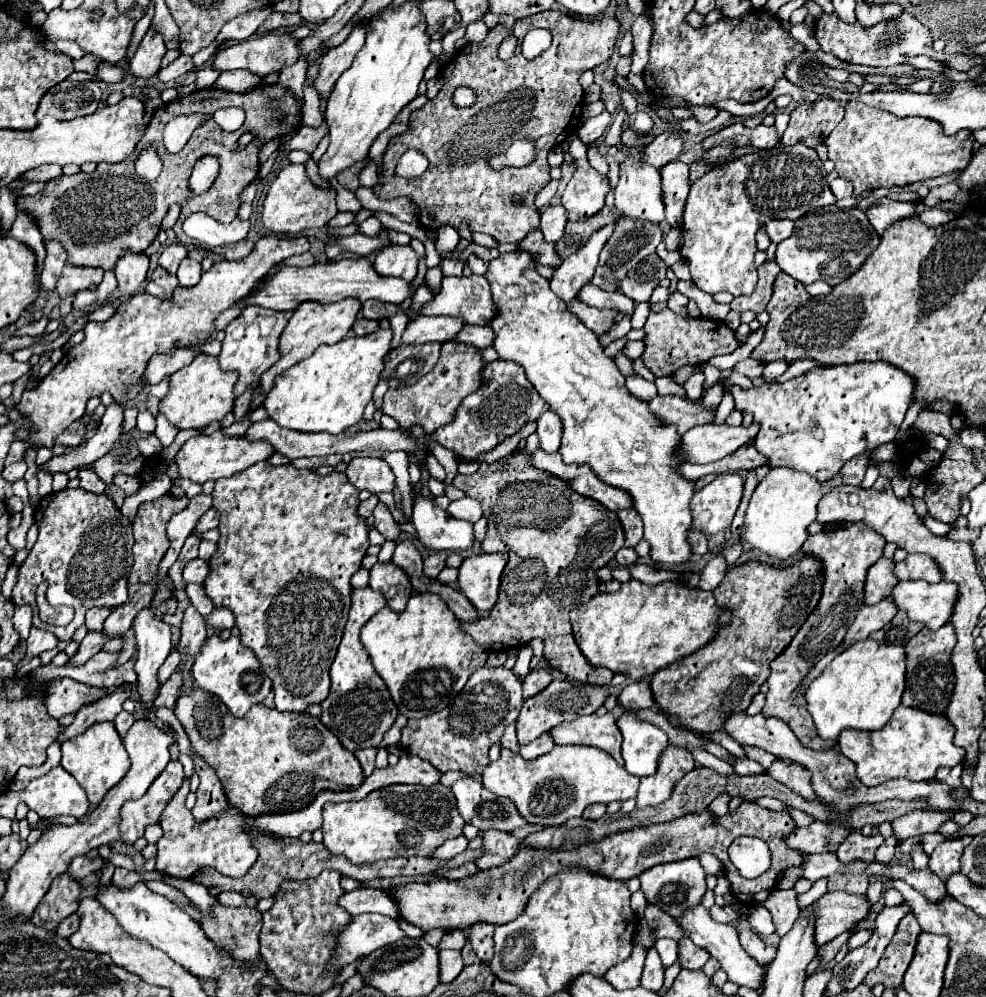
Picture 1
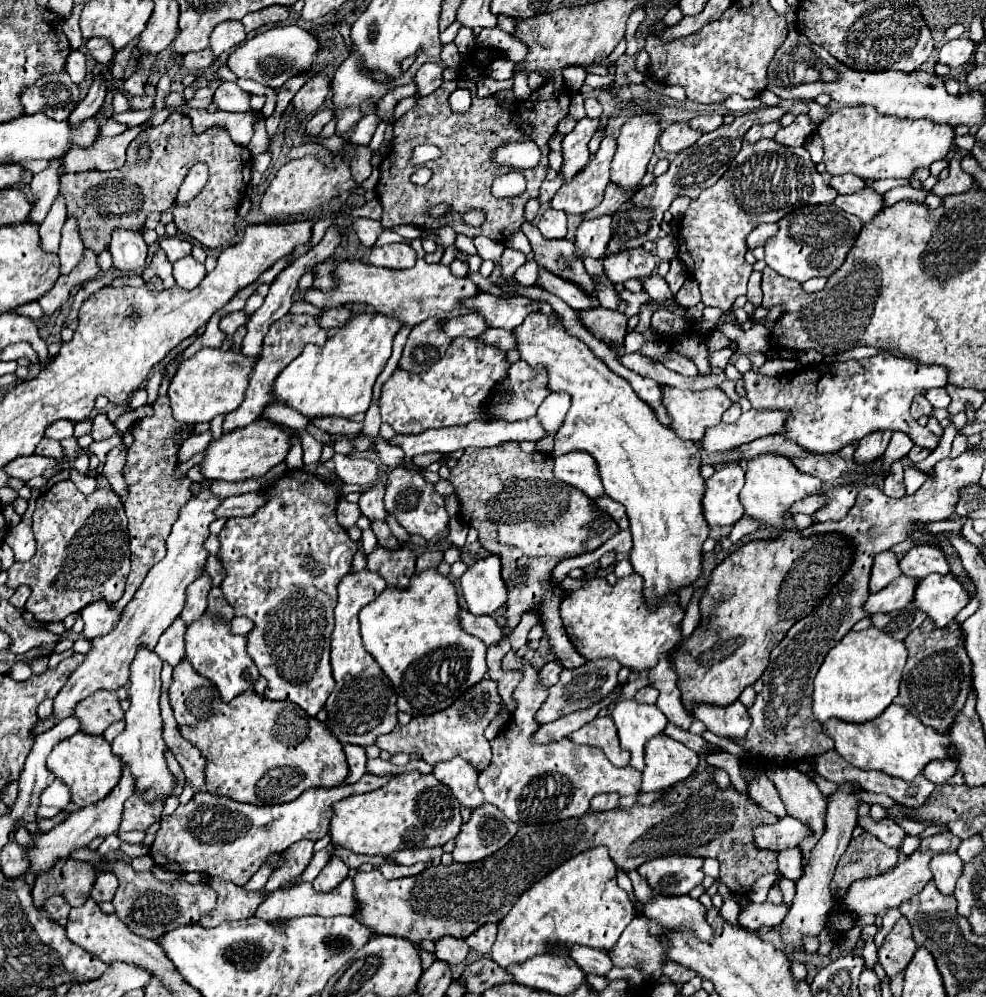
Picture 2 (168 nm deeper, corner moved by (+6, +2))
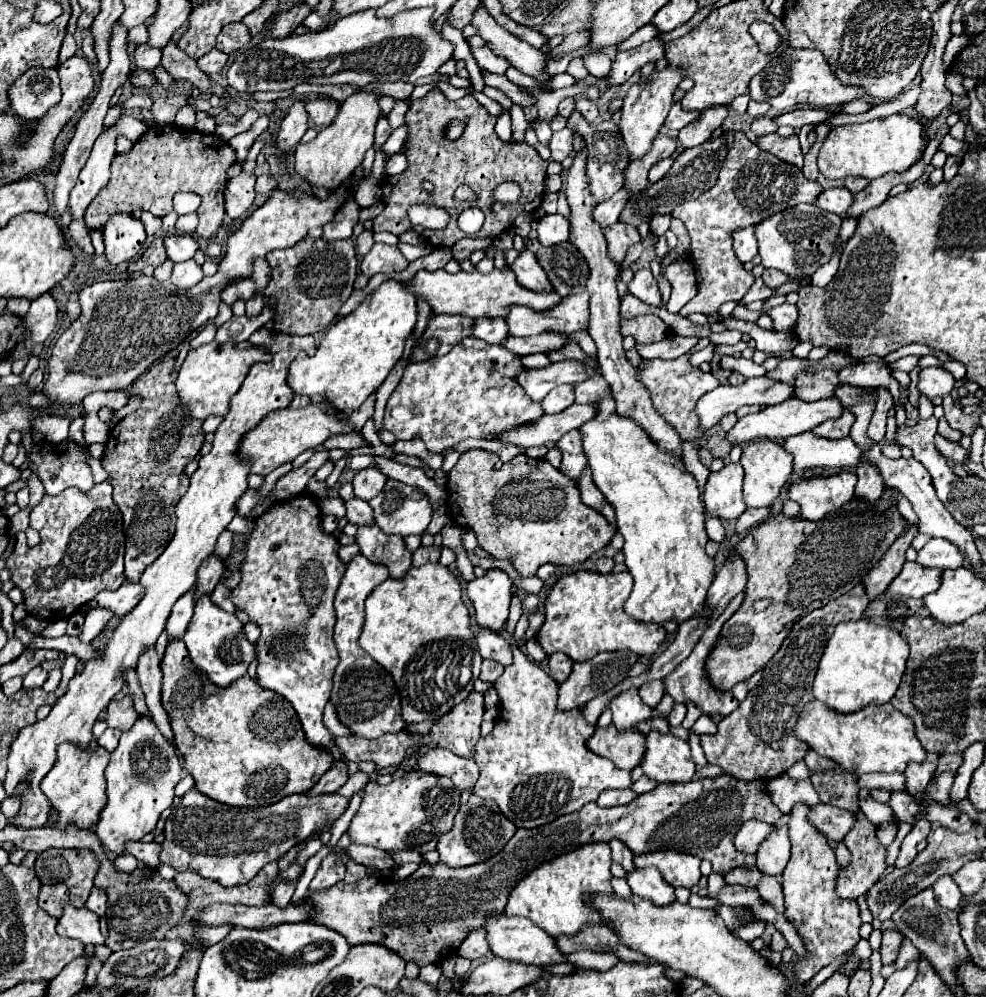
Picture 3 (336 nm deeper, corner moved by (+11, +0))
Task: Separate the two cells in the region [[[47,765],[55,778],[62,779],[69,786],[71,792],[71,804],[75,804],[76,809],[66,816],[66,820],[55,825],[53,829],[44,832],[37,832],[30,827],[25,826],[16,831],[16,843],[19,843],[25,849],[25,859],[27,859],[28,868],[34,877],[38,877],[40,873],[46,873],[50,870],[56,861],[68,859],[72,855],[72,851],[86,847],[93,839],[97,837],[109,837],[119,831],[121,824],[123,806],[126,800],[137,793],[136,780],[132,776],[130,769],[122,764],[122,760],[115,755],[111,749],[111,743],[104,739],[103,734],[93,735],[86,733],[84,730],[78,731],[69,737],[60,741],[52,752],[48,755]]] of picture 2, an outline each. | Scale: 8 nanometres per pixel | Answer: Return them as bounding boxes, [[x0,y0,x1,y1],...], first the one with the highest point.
[[47,730,124,808],[15,767,136,877]]

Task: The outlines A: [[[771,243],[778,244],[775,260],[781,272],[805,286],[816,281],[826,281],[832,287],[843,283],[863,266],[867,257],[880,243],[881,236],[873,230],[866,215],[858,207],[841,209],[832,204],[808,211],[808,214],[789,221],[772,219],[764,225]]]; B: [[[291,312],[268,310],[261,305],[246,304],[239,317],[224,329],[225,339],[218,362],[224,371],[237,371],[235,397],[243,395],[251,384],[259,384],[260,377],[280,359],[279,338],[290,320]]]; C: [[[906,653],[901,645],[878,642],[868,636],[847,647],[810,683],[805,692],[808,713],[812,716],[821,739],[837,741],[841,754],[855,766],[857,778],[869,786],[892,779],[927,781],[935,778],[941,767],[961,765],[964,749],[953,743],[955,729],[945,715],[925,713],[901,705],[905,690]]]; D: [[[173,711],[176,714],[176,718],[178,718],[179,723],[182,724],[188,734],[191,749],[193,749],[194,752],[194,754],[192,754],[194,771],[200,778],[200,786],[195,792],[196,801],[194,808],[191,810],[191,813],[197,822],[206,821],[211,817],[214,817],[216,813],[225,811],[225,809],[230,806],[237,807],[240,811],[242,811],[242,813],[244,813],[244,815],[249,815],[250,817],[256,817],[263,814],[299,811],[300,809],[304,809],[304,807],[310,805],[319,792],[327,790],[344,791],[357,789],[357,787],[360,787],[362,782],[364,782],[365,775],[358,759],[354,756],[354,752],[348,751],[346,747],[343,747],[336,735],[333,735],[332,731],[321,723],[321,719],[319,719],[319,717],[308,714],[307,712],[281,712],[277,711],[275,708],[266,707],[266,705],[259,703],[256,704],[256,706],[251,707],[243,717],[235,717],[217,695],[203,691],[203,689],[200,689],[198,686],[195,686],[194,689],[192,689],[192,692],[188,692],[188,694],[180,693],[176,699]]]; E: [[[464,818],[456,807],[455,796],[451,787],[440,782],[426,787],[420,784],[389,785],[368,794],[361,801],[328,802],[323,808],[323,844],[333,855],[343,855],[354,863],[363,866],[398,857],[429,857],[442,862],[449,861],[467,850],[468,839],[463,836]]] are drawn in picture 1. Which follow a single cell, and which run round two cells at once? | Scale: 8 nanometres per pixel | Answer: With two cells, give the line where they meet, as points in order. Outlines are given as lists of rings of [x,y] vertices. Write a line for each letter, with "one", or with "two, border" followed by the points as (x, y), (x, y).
A: two, border (794, 221), (792, 232), (777, 243)
B: one
C: two, border (900, 703), (888, 720), (879, 728), (844, 728), (839, 733), (837, 740)
D: two, border (194, 753), (199, 754), (215, 771), (221, 783), (223, 793), (230, 805)
E: two, border (462, 835), (447, 839), (429, 856)

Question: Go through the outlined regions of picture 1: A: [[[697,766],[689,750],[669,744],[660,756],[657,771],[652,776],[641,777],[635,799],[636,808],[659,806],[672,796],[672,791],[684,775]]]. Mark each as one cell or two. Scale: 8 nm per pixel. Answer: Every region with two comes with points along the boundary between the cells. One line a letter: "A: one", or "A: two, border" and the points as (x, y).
A: one

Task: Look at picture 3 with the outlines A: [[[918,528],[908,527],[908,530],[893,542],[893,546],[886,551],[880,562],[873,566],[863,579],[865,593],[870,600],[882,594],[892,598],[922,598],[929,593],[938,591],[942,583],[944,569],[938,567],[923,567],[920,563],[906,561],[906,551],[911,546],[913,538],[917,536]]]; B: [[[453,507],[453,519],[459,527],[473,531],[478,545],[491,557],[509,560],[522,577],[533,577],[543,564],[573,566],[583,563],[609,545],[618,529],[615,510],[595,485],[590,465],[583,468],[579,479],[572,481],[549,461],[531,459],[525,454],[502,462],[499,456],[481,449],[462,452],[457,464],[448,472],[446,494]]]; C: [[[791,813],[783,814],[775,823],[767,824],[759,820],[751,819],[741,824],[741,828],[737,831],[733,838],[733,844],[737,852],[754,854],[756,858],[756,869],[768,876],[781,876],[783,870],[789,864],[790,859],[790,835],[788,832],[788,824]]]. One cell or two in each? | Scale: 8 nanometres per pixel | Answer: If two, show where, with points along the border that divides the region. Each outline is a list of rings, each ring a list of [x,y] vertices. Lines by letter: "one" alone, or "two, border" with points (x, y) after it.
A: two, border (906, 561), (895, 578), (883, 591), (884, 593)
B: two, border (576, 482), (579, 498), (614, 525)
C: two, border (772, 824), (773, 829), (760, 841), (754, 853)

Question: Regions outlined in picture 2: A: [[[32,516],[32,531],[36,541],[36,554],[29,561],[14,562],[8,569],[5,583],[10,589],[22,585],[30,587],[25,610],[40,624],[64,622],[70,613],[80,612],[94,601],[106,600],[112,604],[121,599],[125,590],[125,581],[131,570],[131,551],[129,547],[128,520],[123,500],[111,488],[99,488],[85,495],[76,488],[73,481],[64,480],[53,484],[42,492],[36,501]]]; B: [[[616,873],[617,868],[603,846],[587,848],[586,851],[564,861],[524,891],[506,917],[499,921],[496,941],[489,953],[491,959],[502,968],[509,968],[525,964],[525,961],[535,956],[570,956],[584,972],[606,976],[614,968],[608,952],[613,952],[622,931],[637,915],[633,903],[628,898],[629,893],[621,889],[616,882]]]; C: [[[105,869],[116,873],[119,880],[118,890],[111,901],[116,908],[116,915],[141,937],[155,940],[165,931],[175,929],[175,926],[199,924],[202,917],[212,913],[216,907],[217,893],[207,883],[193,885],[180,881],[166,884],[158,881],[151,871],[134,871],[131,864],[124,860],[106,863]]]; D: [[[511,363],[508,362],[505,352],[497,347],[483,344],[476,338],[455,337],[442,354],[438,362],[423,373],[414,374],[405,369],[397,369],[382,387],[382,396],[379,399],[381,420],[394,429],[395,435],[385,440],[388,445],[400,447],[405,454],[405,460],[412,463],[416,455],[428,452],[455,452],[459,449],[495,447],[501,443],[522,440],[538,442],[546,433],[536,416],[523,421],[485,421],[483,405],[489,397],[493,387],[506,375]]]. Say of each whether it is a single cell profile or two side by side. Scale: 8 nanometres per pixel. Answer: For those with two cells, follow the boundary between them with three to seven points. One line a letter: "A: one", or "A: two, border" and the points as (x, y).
A: one
B: two, border (607, 952), (587, 945), (577, 945), (571, 946), (568, 949), (569, 955)
C: one
D: two, border (481, 419), (470, 420), (465, 424), (430, 428), (417, 433), (395, 434)

